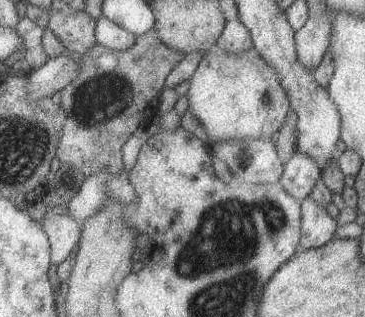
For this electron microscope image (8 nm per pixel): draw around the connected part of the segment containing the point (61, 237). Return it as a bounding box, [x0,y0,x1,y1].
[42,214,81,266]

